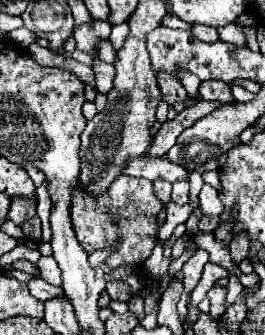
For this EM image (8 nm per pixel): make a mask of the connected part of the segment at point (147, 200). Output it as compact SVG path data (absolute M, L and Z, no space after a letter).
M119 176L101 198L91 198L83 190L75 190L71 204L71 218L77 238L87 252L117 244L121 240L117 252L111 256L111 260L107 260L107 266L117 268L121 264L139 266L149 258L151 250L157 244L159 226L155 214L159 210L161 210L161 202L155 198L153 184L149 180Z

